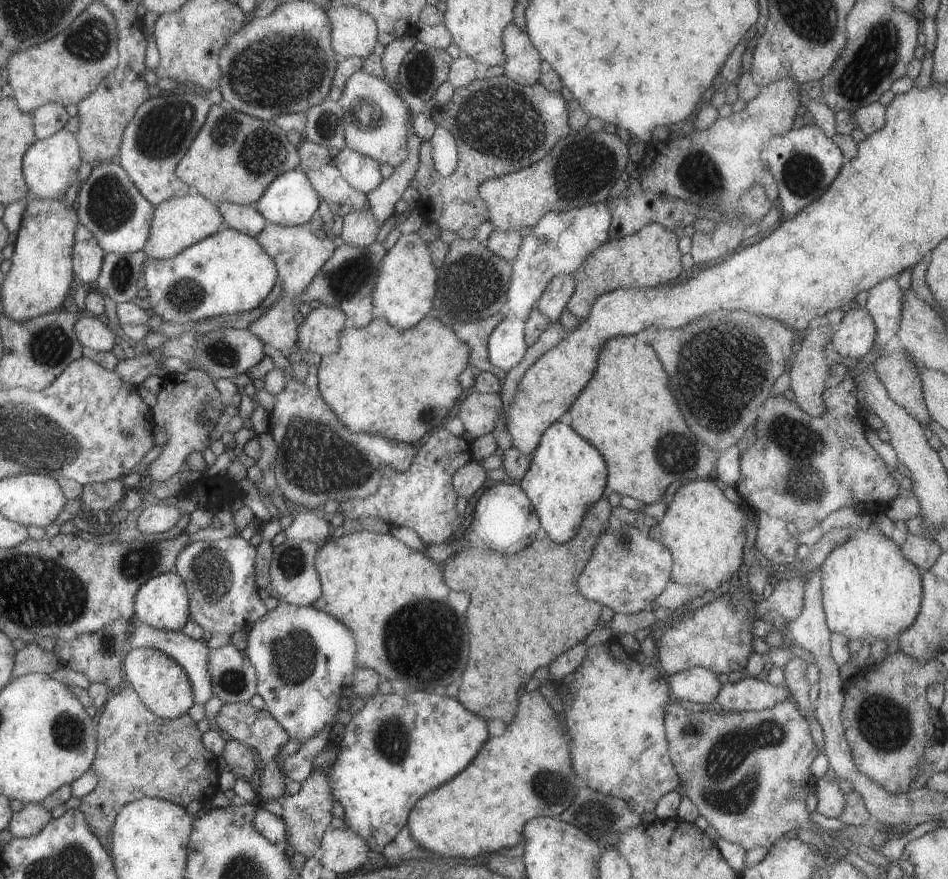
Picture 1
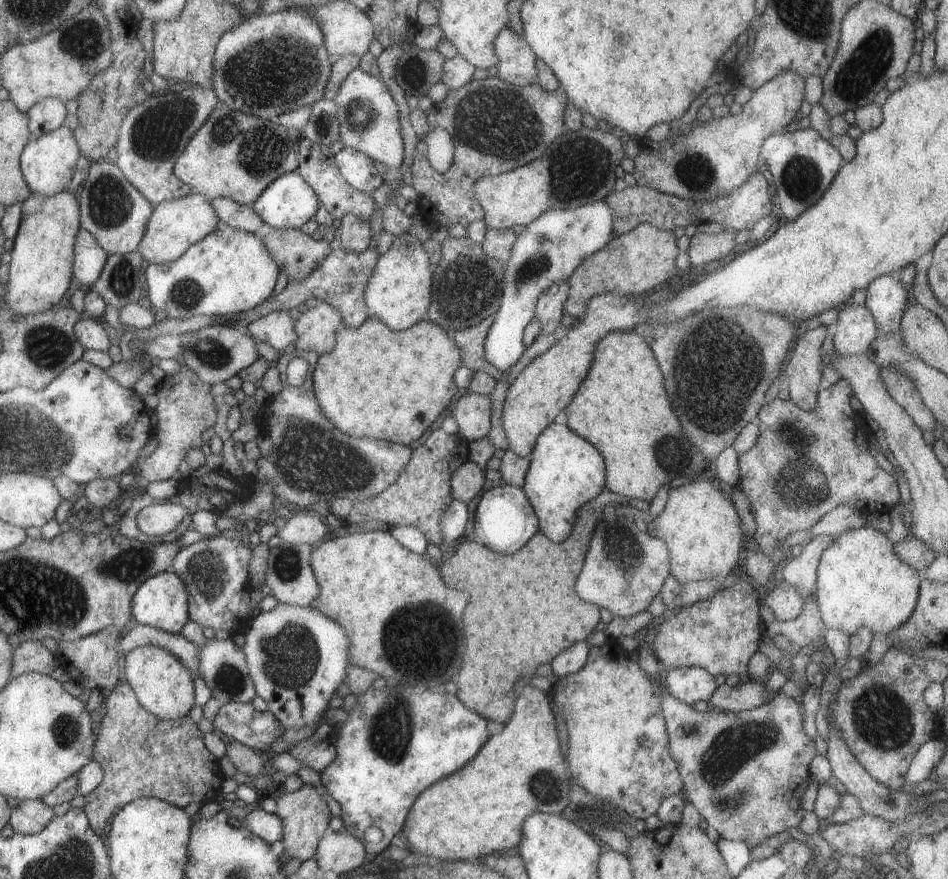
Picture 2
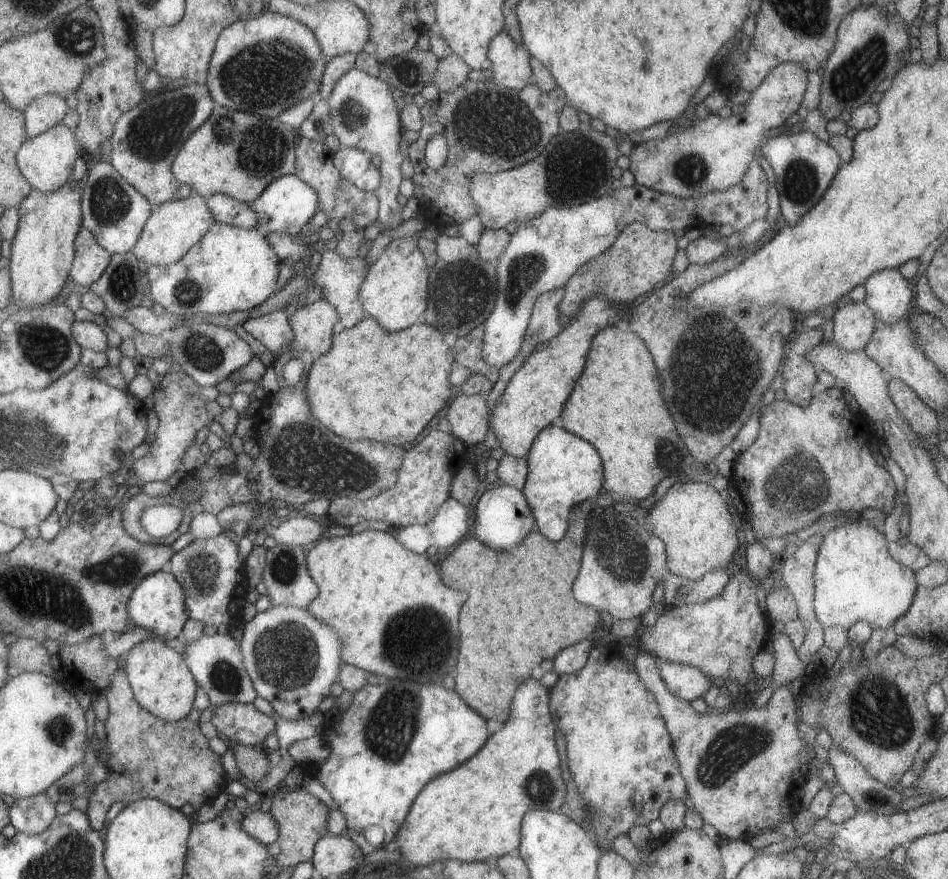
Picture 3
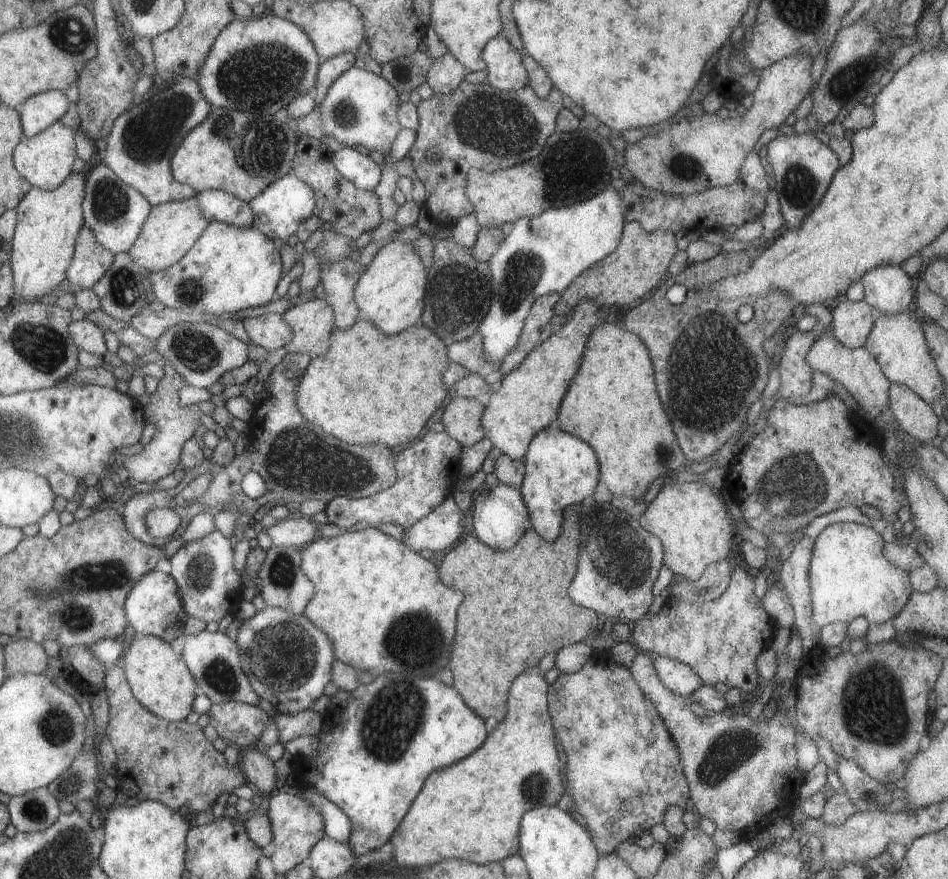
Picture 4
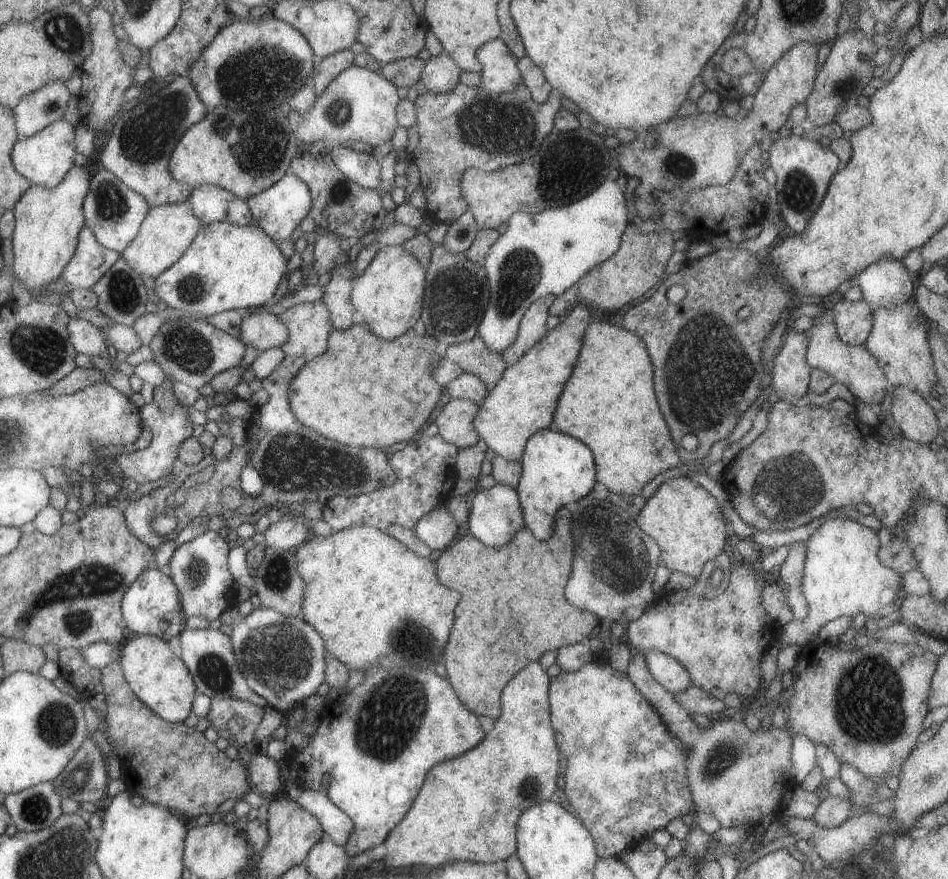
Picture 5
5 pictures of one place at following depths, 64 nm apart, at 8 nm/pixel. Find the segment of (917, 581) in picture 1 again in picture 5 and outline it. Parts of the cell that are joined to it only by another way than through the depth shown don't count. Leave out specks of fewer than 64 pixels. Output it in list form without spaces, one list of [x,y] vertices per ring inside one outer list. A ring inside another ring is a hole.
[[[829,514],[805,542],[800,592],[807,601],[808,613],[801,622],[791,620],[780,626],[780,648],[790,644],[805,646],[825,623],[841,618],[843,614],[853,617],[861,613],[866,618],[883,618],[898,612],[907,594],[901,586],[901,575],[879,562],[877,551],[881,544],[873,529],[841,514]]]

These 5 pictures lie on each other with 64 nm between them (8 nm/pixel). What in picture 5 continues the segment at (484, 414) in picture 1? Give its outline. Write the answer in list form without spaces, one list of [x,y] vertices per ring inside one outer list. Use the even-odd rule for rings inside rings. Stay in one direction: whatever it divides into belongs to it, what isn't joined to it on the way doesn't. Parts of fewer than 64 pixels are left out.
[[[450,398],[435,418],[436,434],[457,449],[473,446],[479,438],[473,428],[477,409],[477,404],[471,400]]]

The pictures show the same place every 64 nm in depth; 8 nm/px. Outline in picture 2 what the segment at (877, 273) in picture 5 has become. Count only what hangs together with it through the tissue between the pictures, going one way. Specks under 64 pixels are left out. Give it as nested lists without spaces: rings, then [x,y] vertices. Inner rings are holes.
[[[898,272],[873,279],[866,288],[865,308],[873,315],[878,335],[893,334],[907,306],[908,291],[899,282]]]

